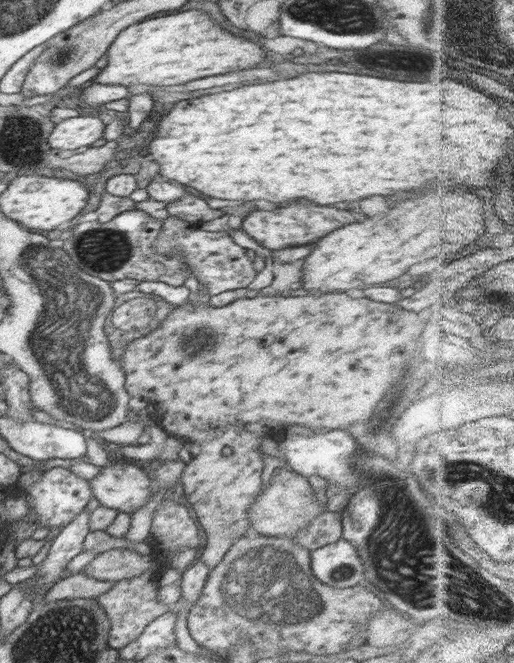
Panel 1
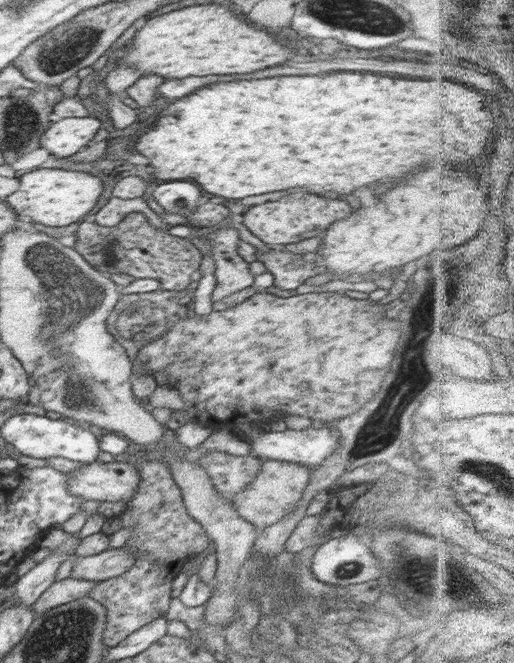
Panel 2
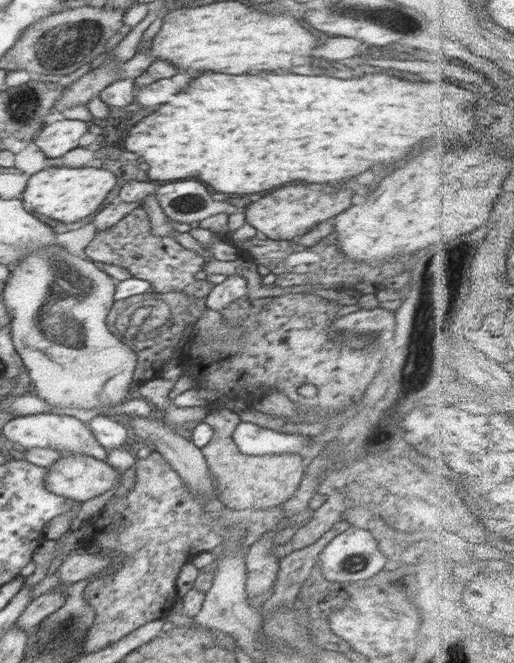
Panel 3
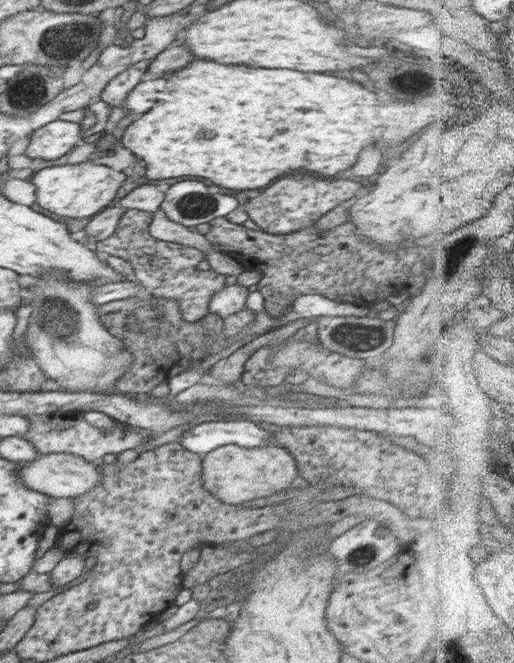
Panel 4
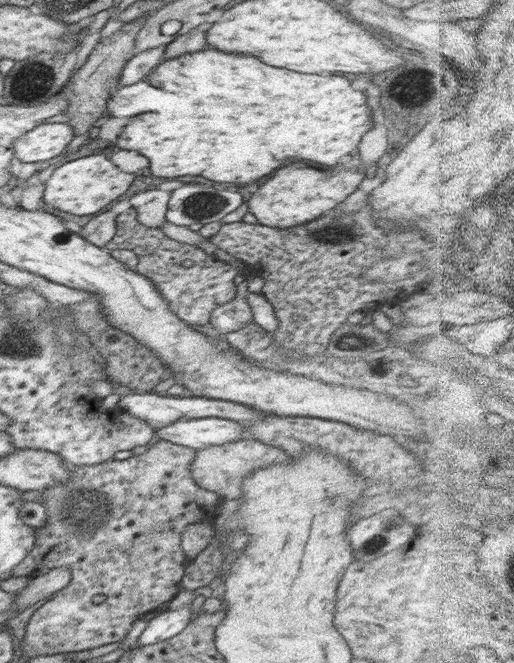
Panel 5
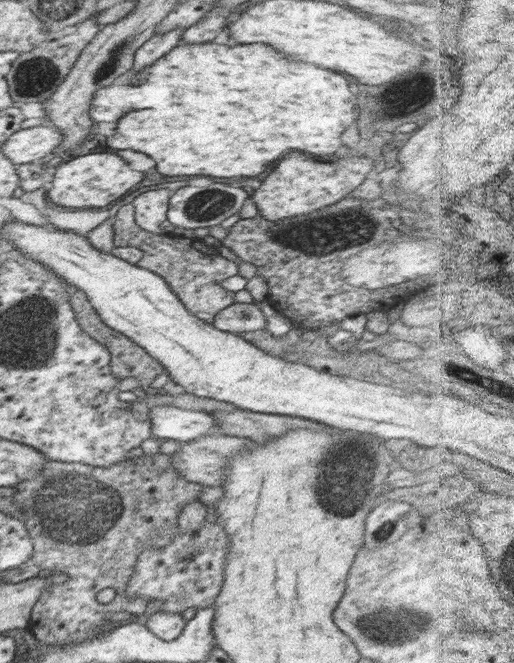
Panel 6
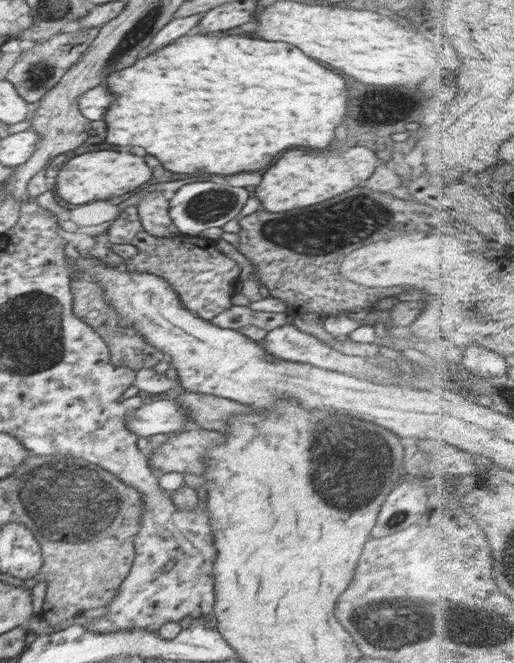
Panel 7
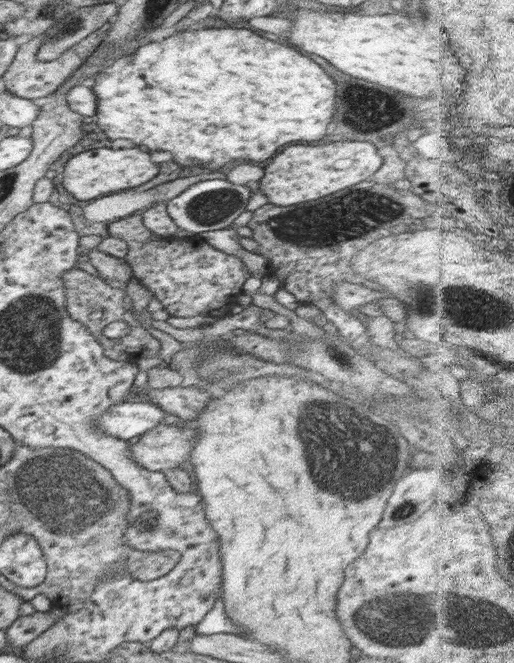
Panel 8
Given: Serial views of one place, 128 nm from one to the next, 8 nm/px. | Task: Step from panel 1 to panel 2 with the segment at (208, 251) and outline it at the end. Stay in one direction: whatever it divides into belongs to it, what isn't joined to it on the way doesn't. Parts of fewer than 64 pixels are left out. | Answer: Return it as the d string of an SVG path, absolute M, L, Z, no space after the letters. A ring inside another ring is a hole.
M237 229L210 230L205 240L211 244L210 254L216 266L212 302L220 302L225 296L252 286L255 275L250 272L249 263L238 253Z

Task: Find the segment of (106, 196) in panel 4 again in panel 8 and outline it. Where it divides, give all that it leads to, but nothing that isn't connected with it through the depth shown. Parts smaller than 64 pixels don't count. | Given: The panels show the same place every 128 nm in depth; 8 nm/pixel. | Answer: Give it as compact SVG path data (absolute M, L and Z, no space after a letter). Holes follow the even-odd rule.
M102 148L102 150L87 150L69 156L70 160L64 162L62 171L62 184L64 188L76 198L76 200L92 201L93 199L108 196L127 189L137 189L141 184L150 182L158 174L159 166L150 162L150 154L142 152L138 148L122 150L114 148Z

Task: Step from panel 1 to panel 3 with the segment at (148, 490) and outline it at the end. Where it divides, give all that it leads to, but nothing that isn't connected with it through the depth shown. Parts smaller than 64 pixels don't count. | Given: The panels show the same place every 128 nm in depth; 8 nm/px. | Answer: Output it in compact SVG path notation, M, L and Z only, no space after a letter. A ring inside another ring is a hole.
M63 455L47 468L46 488L82 503L118 487L122 475L107 462L83 455Z

